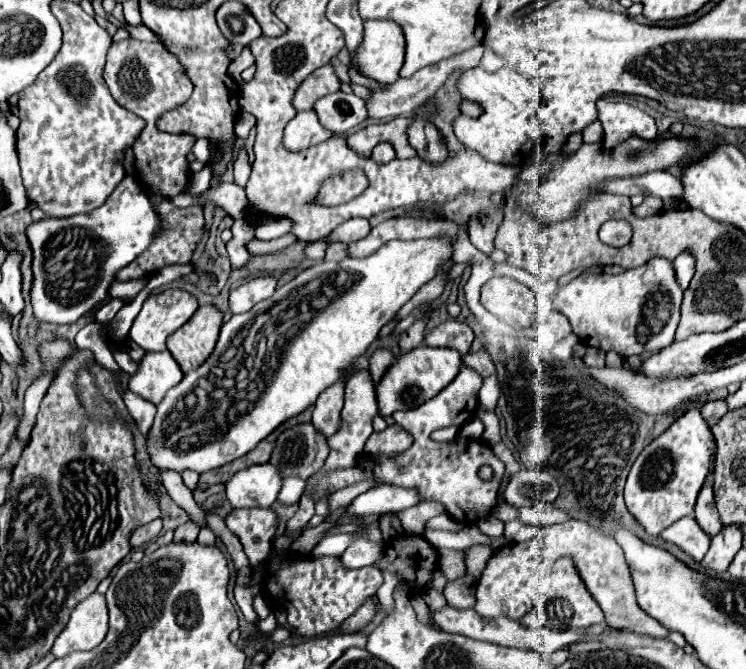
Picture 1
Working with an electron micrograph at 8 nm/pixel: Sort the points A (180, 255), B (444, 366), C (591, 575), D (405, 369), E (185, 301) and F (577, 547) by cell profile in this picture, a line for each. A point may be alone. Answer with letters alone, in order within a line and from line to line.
A
B D
C F
E

